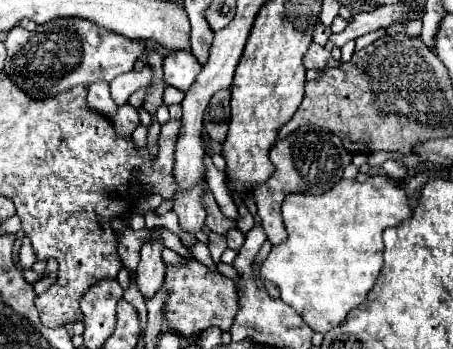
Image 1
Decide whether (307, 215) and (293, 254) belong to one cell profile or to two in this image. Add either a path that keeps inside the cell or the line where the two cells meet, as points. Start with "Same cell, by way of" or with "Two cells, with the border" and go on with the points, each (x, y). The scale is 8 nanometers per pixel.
Same cell, by way of (309, 241)

